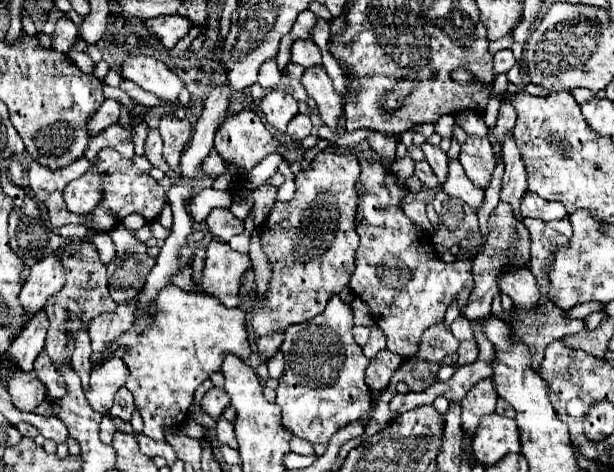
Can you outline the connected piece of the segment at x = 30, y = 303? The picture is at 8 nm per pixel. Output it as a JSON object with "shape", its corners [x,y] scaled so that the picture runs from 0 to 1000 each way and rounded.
{"shape":[[[78,540],[78,549],[68,549],[68,557],[59,557],[49,570],[49,583],[29,625],[39,663],[46,672],[55,672],[72,650],[78,629],[91,625],[101,612],[101,600],[104,583],[94,540]]]}

